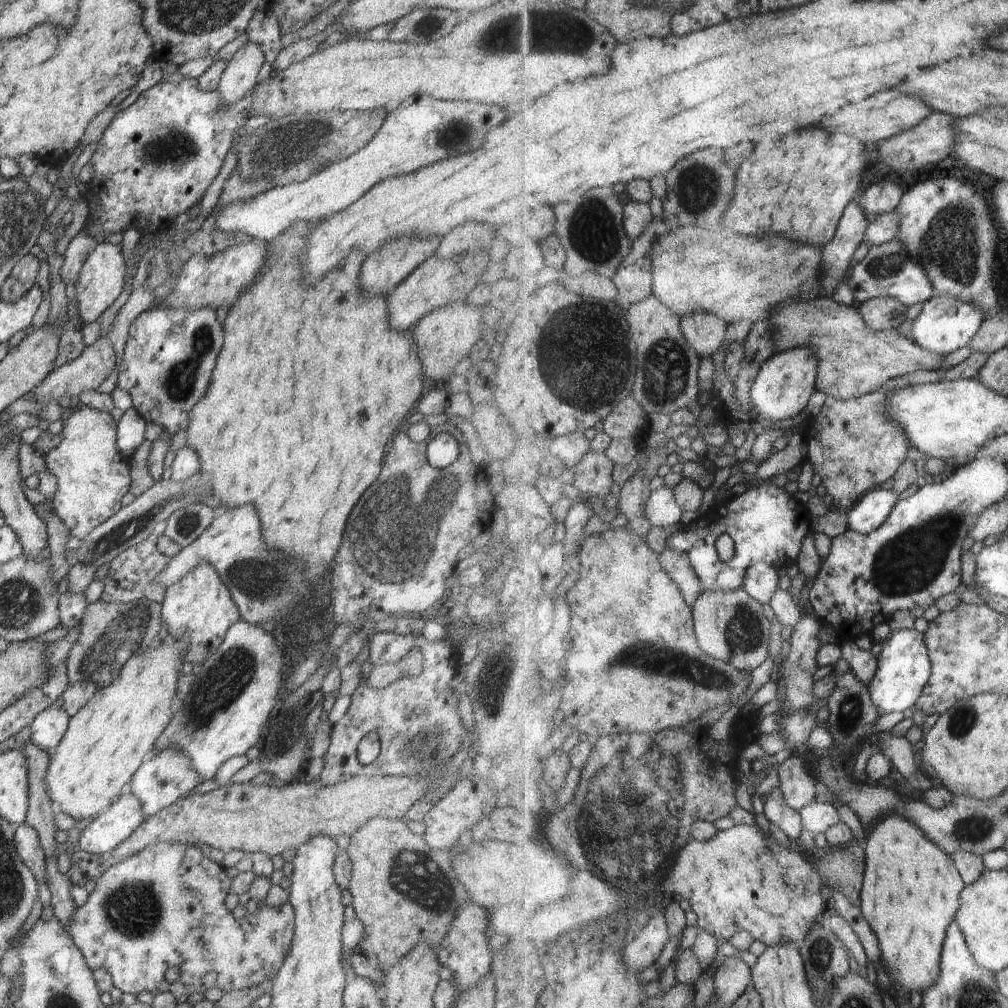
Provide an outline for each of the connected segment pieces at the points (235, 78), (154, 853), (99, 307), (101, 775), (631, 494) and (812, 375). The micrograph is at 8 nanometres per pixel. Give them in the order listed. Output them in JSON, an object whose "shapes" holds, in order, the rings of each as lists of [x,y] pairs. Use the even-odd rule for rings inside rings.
{"shapes":[[[[248,40],[236,50],[232,59],[227,61],[217,88],[224,108],[232,108],[255,87],[260,67],[264,64],[265,56],[260,44]]],[[[158,842],[150,848],[144,848],[130,856],[126,860],[111,866],[102,876],[96,880],[96,885],[92,893],[89,894],[87,902],[83,906],[77,906],[70,924],[68,924],[68,932],[82,952],[86,964],[94,971],[98,968],[106,970],[112,977],[113,986],[123,993],[129,992],[130,994],[137,995],[138,993],[148,991],[155,993],[157,991],[171,992],[175,997],[188,996],[194,992],[202,992],[208,988],[220,988],[224,993],[234,990],[242,990],[256,985],[264,985],[266,982],[272,982],[278,974],[279,968],[282,966],[284,959],[290,952],[292,937],[294,936],[294,908],[289,902],[282,903],[278,906],[270,906],[269,904],[261,903],[256,913],[249,914],[246,918],[238,918],[227,909],[226,896],[230,890],[231,879],[226,875],[225,869],[218,863],[212,861],[202,854],[196,846],[184,844],[183,842]],[[168,968],[178,968],[180,978],[178,982],[170,983],[166,981],[164,972]]],[[[104,241],[97,243],[94,250],[90,252],[74,287],[77,292],[76,302],[78,306],[78,316],[88,325],[106,311],[120,296],[124,288],[125,275],[127,274],[126,264],[122,256],[121,245],[114,245]]],[[[156,640],[146,652],[126,660],[119,671],[118,678],[112,684],[97,689],[92,700],[69,718],[69,725],[62,742],[50,753],[46,792],[52,800],[56,812],[64,812],[74,820],[96,818],[128,789],[134,773],[143,761],[152,753],[156,740],[170,724],[174,716],[178,677],[184,662],[188,640]]],[[[642,470],[634,474],[634,478],[621,487],[620,506],[621,514],[628,519],[628,530],[640,534],[643,538],[648,538],[650,529],[654,524],[648,520],[648,510],[646,504],[652,498],[654,490],[650,489],[652,476],[643,476]]],[[[792,348],[792,350],[778,351],[771,359],[762,364],[762,370],[758,375],[758,380],[754,384],[752,390],[752,398],[754,398],[754,406],[758,408],[756,415],[759,418],[768,421],[777,420],[795,420],[801,419],[804,409],[808,406],[812,394],[818,388],[818,374],[820,374],[820,358],[816,354],[816,350],[812,348]]]]}

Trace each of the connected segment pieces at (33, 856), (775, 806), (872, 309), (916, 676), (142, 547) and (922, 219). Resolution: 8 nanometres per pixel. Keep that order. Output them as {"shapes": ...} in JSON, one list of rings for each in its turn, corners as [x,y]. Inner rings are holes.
{"shapes":[[[[26,822],[16,829],[14,848],[16,848],[16,854],[22,858],[22,862],[26,864],[26,868],[30,868],[30,872],[38,880],[44,880],[44,882],[48,883],[46,869],[44,868],[44,864],[46,864],[44,862],[46,860],[44,848],[40,846],[38,833]]],[[[777,787],[773,792],[764,796],[764,804],[765,816],[771,823],[781,828],[793,843],[800,842],[804,820],[802,820],[801,812],[794,810],[786,802],[782,788]]],[[[888,296],[886,298],[874,298],[864,302],[860,310],[864,320],[874,330],[898,329],[907,320],[908,306],[902,304],[902,300]]],[[[913,628],[895,631],[891,635],[892,638],[885,644],[879,656],[879,669],[870,686],[872,700],[882,714],[906,712],[912,706],[917,706],[934,674],[930,648],[926,644],[926,633],[920,633]]],[[[166,521],[157,524],[157,527],[146,540],[139,542],[120,553],[108,566],[108,574],[104,579],[104,591],[101,595],[102,602],[110,603],[128,603],[137,601],[138,599],[148,599],[156,604],[164,602],[165,588],[156,584],[156,576],[160,576],[164,572],[164,568],[170,562],[166,555],[158,551],[156,543],[158,538],[165,534]]],[[[949,174],[924,180],[920,184],[909,184],[898,210],[902,218],[902,242],[906,244],[910,256],[926,268],[939,296],[956,296],[966,302],[974,302],[986,314],[992,315],[1000,306],[992,276],[1000,238],[992,218],[994,188],[999,180],[986,175],[982,186],[976,186],[968,178]]]]}

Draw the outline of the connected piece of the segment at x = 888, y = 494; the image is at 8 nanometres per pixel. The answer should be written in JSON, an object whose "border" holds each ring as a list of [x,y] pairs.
{"border":[[[874,489],[849,510],[850,528],[858,534],[872,534],[892,516],[900,497],[893,489]]]}

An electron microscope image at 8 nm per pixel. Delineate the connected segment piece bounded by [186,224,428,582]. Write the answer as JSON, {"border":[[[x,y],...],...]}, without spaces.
{"border":[[[296,224],[294,228],[286,228],[286,232],[280,232],[276,238],[272,238],[268,244],[270,246],[270,258],[272,264],[262,272],[260,266],[260,276],[256,278],[258,282],[254,288],[250,288],[236,306],[229,309],[227,317],[222,324],[223,328],[223,346],[220,350],[216,366],[214,367],[210,384],[202,398],[190,410],[190,426],[186,431],[187,446],[194,448],[198,452],[202,470],[212,478],[212,504],[218,511],[232,510],[236,506],[252,504],[256,506],[256,512],[260,516],[260,526],[262,526],[262,540],[266,546],[276,548],[288,558],[300,558],[304,564],[304,574],[308,580],[316,580],[324,576],[334,562],[334,554],[342,544],[346,520],[350,512],[354,510],[356,502],[360,500],[362,492],[370,488],[371,484],[378,478],[382,470],[385,453],[388,451],[390,440],[396,433],[396,428],[402,422],[402,419],[418,402],[418,398],[428,389],[428,384],[424,372],[422,372],[422,362],[416,354],[414,338],[412,332],[408,330],[390,330],[386,328],[386,298],[376,296],[374,300],[366,300],[358,292],[358,282],[356,282],[356,268],[360,272],[360,264],[364,256],[358,252],[352,252],[342,264],[322,280],[322,284],[316,284],[314,288],[302,288],[298,282],[298,272],[300,264],[298,258],[304,252],[306,236],[308,236],[308,226],[306,224]]]}

